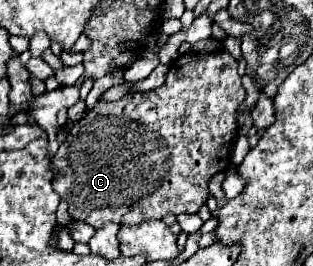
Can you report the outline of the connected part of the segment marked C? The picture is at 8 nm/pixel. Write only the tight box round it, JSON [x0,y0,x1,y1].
[52,51,246,229]

